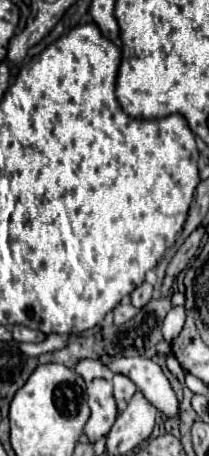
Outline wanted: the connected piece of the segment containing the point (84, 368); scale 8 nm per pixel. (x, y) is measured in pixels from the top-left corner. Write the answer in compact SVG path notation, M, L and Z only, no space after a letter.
M81 359L73 365L73 369L85 379L85 381L91 381L95 377L101 377L101 379L107 379L111 381L113 379L113 373L109 367L105 367L99 359Z

